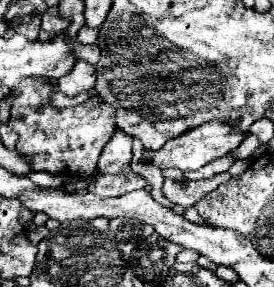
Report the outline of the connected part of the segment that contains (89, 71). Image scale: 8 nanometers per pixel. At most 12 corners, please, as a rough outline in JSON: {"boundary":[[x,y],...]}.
{"boundary":[[77,60],[57,80],[67,96],[95,88],[95,66]]}

